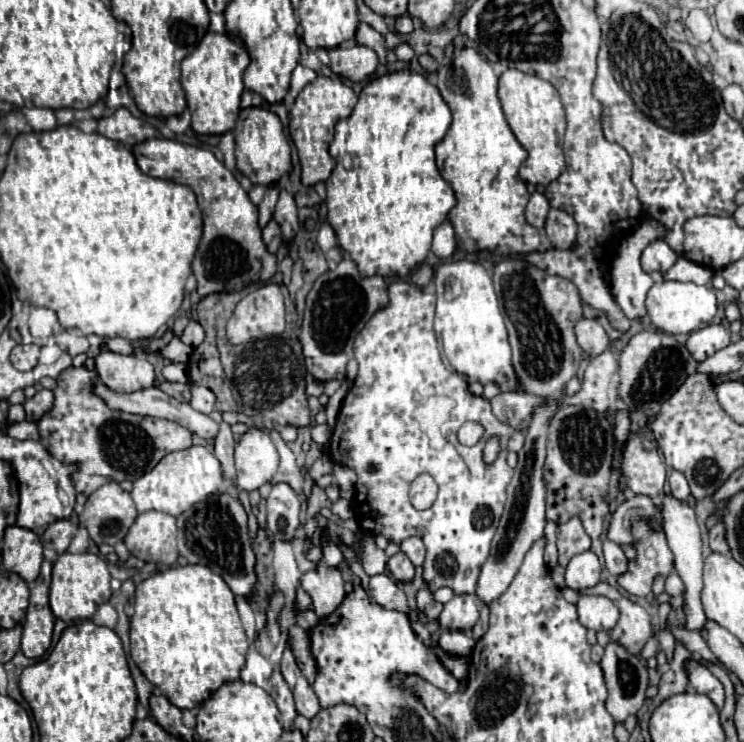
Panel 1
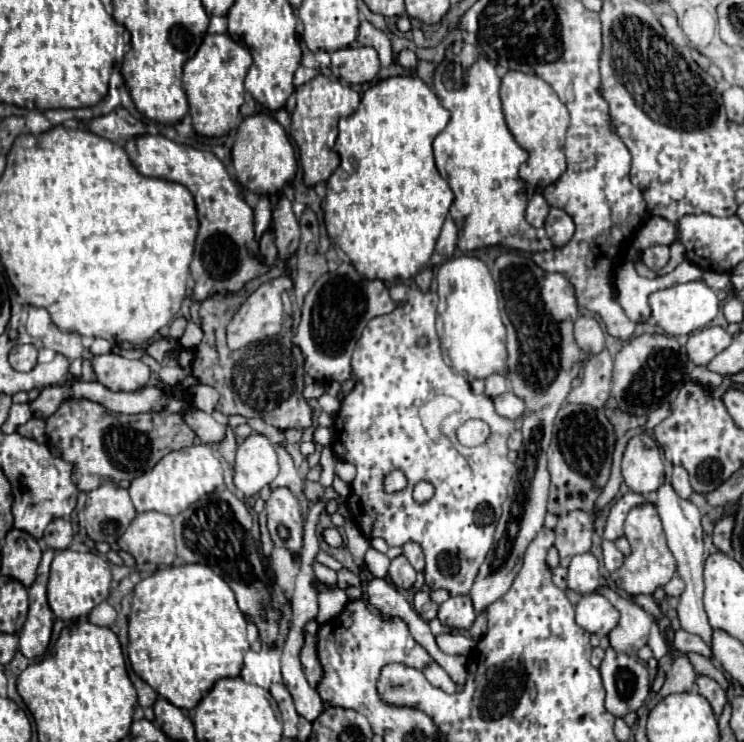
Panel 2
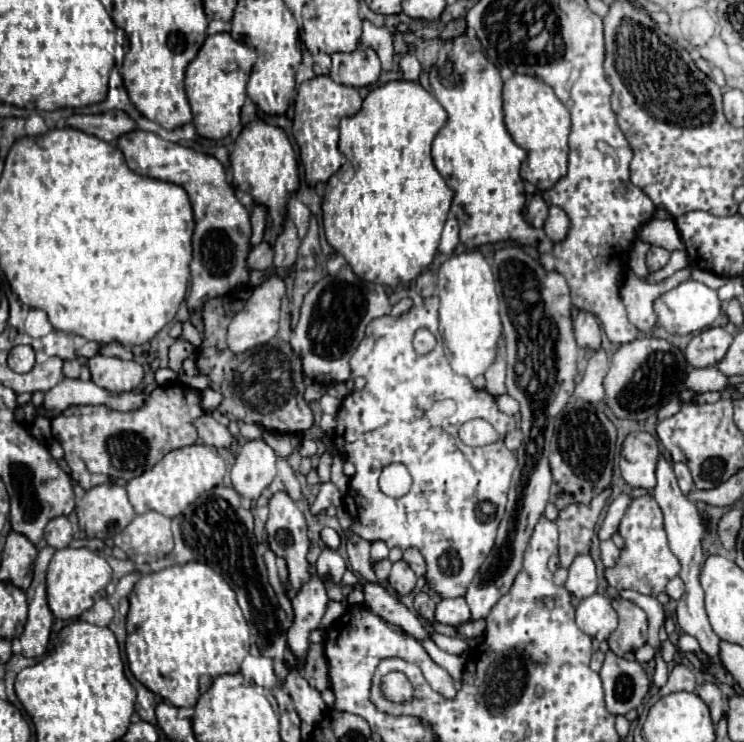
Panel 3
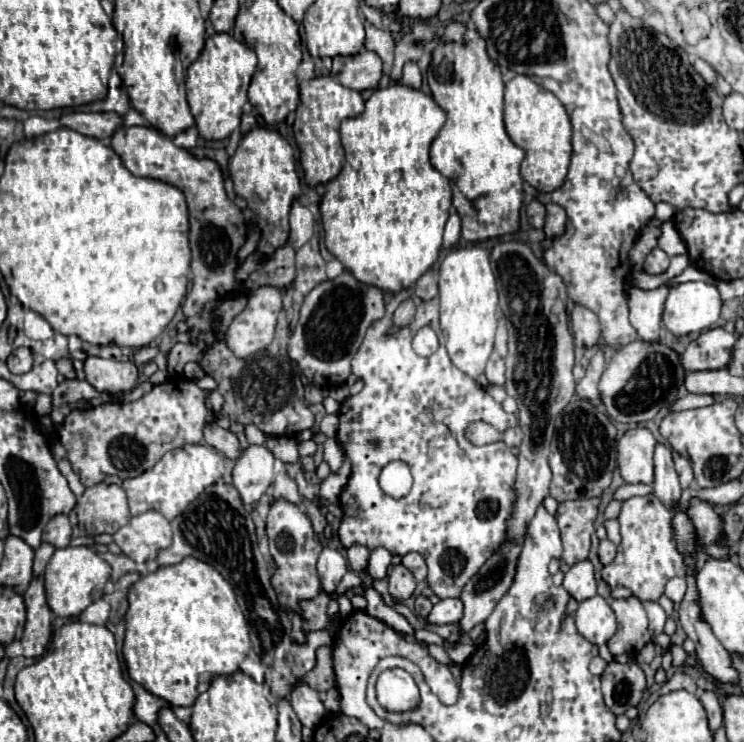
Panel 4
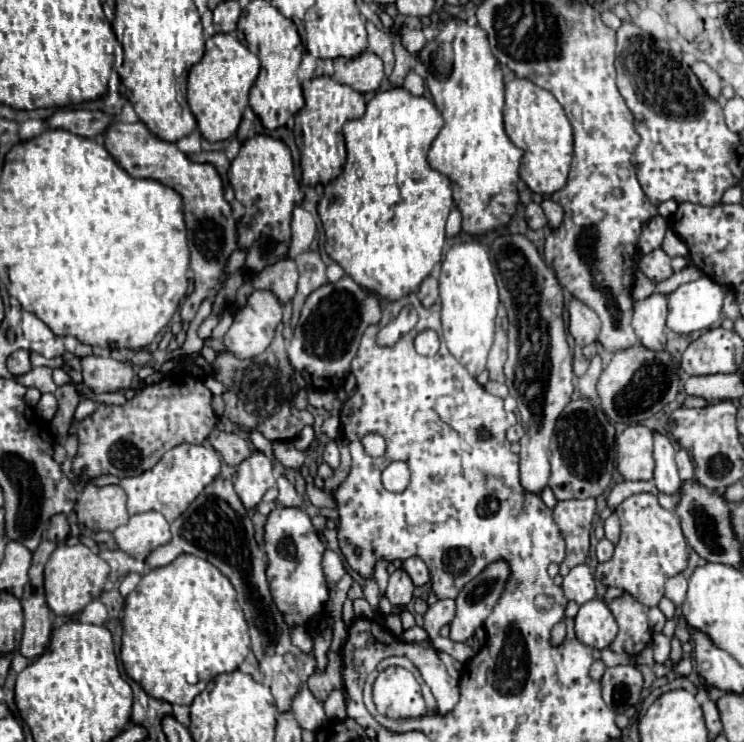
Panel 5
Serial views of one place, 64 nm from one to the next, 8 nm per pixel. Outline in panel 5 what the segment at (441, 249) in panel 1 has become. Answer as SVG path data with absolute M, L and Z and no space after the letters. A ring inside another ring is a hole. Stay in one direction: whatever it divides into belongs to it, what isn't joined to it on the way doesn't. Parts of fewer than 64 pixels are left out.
M452 208L450 216L448 216L448 222L446 222L446 234L448 234L448 238L450 236L456 236L460 232L460 224L462 224L460 210L458 208Z

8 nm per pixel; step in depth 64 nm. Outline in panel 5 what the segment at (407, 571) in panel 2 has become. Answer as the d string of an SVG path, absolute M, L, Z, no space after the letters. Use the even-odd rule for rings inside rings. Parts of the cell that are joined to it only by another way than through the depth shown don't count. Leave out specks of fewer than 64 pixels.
M396 570L390 576L388 592L386 592L386 598L390 600L392 608L404 610L404 606L412 600L412 592L414 592L414 584L412 584L410 576L404 570Z

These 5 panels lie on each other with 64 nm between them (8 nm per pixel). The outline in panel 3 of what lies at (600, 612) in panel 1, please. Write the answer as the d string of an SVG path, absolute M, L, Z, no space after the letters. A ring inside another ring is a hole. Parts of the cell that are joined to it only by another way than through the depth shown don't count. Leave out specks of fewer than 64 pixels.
M592 594L584 598L576 608L576 624L584 634L602 642L608 640L616 630L618 616L608 598L604 598L602 594Z

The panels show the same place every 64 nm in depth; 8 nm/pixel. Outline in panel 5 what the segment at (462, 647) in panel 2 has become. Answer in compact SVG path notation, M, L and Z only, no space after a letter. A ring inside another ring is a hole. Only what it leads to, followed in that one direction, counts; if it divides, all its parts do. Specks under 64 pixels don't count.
M414 626L414 628L410 628L408 632L404 630L398 638L400 638L400 640L404 640L404 642L422 642L422 640L428 640L428 634L426 634L426 630L424 630L424 628Z

